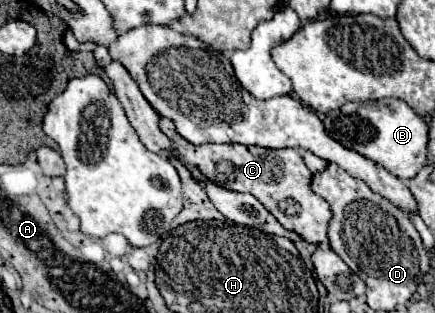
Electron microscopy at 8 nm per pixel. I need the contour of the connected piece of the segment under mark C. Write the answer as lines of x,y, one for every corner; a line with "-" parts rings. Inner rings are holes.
170,119
160,121
160,129
164,131
166,137
172,141
172,155
178,157
192,173
194,179
210,179
222,185
224,189
230,191
242,191
242,193
252,193
278,221
284,229
298,233
304,237
308,243
320,245
328,243
328,223
332,219
330,205
326,199
316,195
312,191
312,173
304,165
300,153
296,149
264,149
264,147
246,147
246,145
236,145
236,143
206,143
206,145
192,145
184,137
180,137
174,129
174,123
-
220,167
230,167
220,169
-
226,177
224,181
218,181

